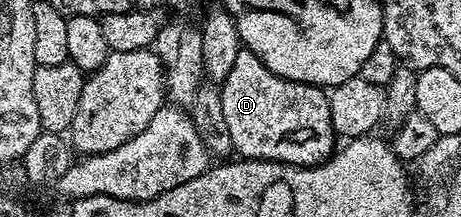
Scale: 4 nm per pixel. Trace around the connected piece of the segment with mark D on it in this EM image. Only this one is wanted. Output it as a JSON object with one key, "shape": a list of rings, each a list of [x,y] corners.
{"shape":[[[243,49],[232,64],[228,77],[221,83],[220,90],[224,105],[224,121],[228,125],[234,151],[241,158],[267,159],[273,163],[314,167],[317,163],[325,163],[334,154],[336,136],[330,116],[330,100],[323,88],[313,87],[311,83],[288,81],[272,73],[272,69],[268,69],[264,61],[256,57],[256,53]]]}

